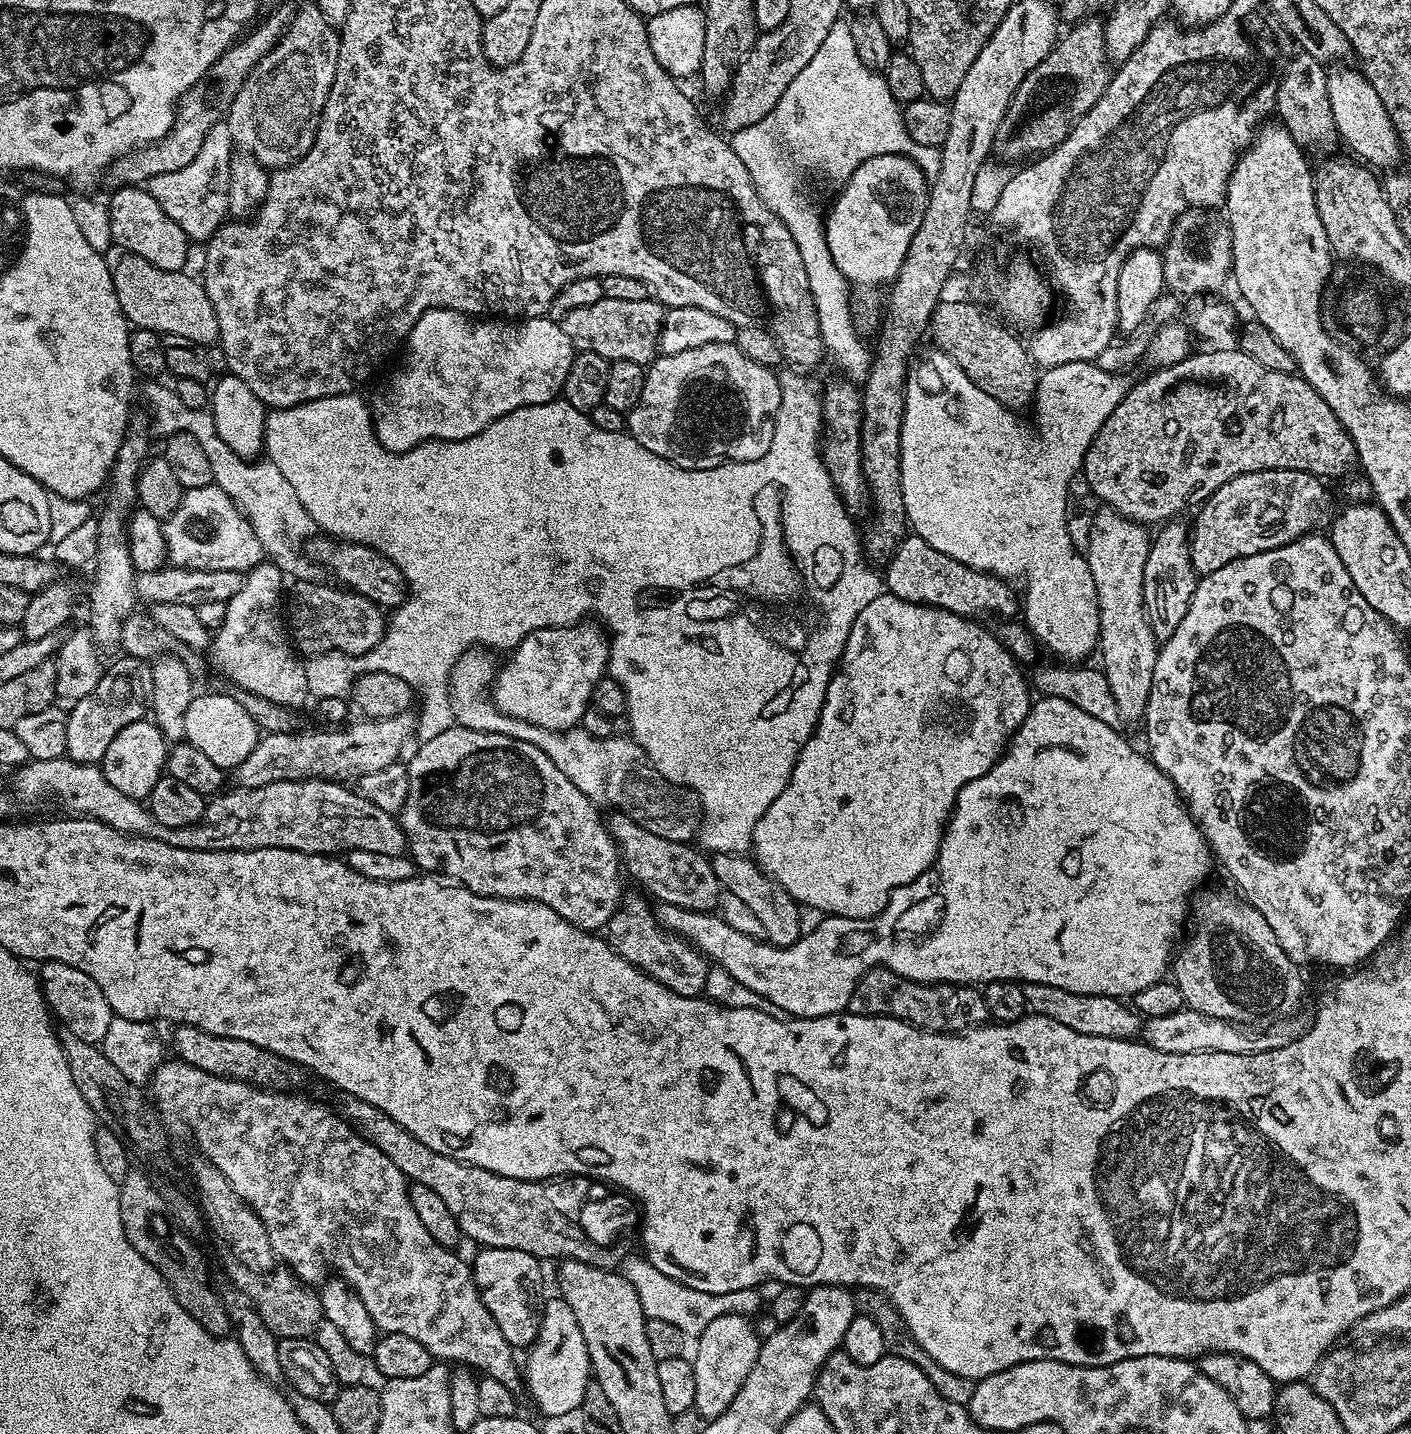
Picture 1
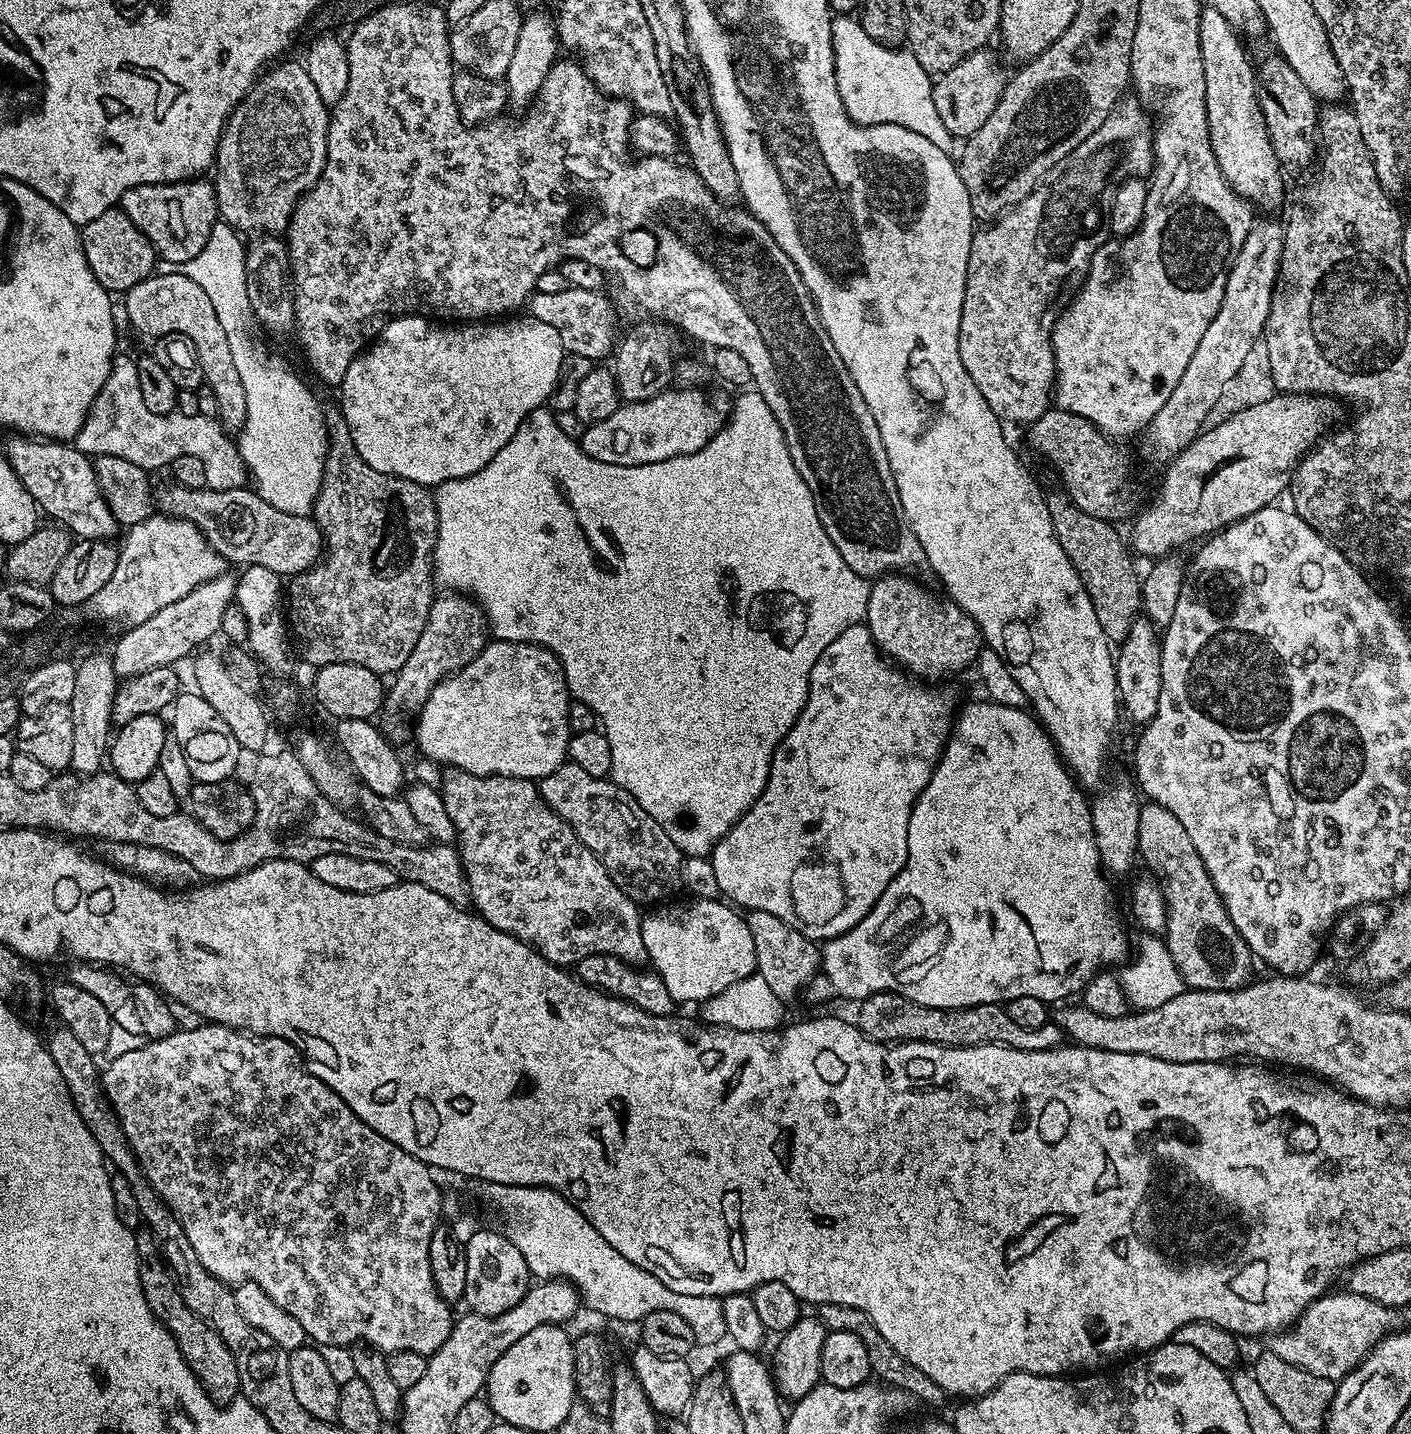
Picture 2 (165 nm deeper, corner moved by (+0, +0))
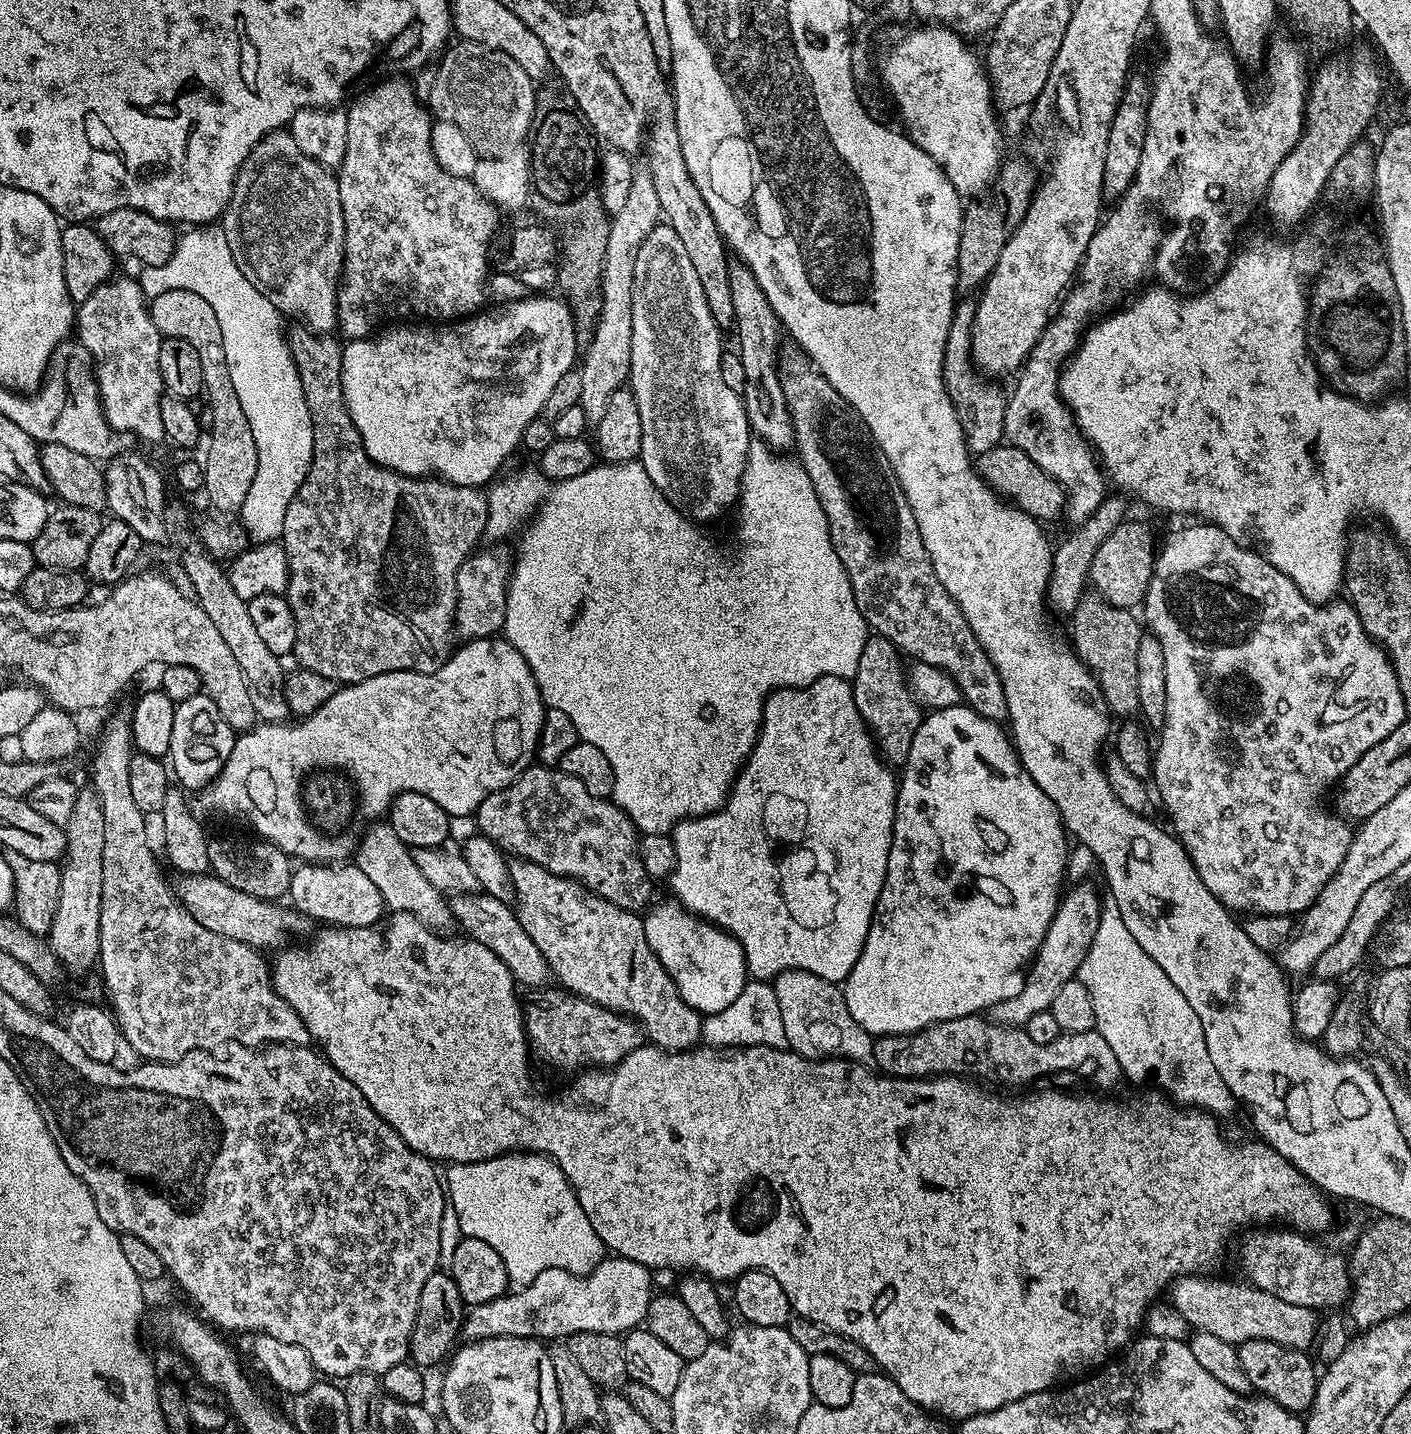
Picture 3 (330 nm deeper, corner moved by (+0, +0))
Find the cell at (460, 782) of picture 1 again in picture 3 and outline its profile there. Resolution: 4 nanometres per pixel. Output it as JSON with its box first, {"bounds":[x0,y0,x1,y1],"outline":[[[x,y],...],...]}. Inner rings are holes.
{"bounds":[508,859,701,1052],"outline":[[[513,859],[509,863],[508,873],[512,879],[514,911],[518,922],[522,922],[522,930],[526,930],[530,938],[534,938],[534,946],[542,950],[542,958],[546,958],[548,971],[561,989],[573,992],[575,996],[586,998],[603,1008],[609,1008],[612,1012],[622,1012],[632,1017],[643,1027],[645,1037],[655,1047],[665,1048],[667,1052],[686,1052],[701,1043],[701,1013],[682,1002],[678,986],[674,986],[670,974],[666,974],[654,950],[650,950],[643,919],[635,911],[614,906],[614,902],[585,888],[577,880],[555,876],[550,870],[529,860]]]}

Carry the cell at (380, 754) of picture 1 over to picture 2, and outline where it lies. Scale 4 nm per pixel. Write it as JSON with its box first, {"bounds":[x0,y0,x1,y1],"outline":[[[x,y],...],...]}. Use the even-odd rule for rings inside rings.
{"bounds":[382,592,488,744],"outline":[[[446,592],[440,595],[432,601],[427,624],[418,638],[417,645],[395,673],[394,682],[387,687],[385,693],[383,711],[386,718],[384,724],[382,723],[382,730],[394,744],[399,744],[406,732],[400,712],[409,715],[418,712],[433,692],[434,686],[468,665],[488,640],[487,617],[475,599],[460,592]]]}

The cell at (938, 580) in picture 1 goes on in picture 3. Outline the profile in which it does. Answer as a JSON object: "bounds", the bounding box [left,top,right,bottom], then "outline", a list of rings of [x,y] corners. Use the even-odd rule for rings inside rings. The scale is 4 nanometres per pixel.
{"bounds":[850,635,922,766],"outline":[[[873,635],[862,650],[862,658],[856,660],[856,673],[850,678],[854,706],[864,719],[883,759],[892,766],[902,766],[910,754],[910,742],[922,719],[922,705],[915,696],[906,672],[900,669],[901,653],[882,636]]]}

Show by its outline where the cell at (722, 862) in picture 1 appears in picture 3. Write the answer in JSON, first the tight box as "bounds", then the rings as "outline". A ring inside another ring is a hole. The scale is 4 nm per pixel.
{"bounds":[772,971,874,1065],"outline":[[[810,971],[780,972],[772,982],[781,1011],[782,1026],[785,1027],[786,1046],[793,1052],[808,1059],[839,1059],[852,1060],[857,1064],[873,1065],[874,1038],[868,1031],[863,1030],[846,1006],[843,989],[829,980],[818,978]]]}

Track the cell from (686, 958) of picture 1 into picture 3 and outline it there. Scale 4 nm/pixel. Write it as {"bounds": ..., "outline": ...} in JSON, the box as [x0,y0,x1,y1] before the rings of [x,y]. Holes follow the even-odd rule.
{"bounds":[523,986,646,1066],"outline":[[[556,986],[532,994],[523,1009],[528,1046],[538,1060],[547,1056],[573,1061],[580,1066],[611,1066],[641,1048],[646,1040],[643,1027],[632,1017],[612,1012]]]}

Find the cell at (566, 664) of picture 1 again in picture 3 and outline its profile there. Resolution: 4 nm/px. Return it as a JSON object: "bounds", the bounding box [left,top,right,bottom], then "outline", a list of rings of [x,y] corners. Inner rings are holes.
{"bounds":[203,638,546,866],"outline":[[[489,638],[470,640],[461,643],[459,647],[453,651],[452,655],[448,657],[447,662],[437,670],[437,672],[407,672],[406,670],[398,670],[397,672],[391,672],[390,674],[378,674],[374,678],[366,678],[362,682],[357,684],[349,684],[347,686],[337,687],[335,694],[327,700],[323,706],[320,707],[314,714],[305,716],[297,719],[295,722],[260,722],[255,726],[248,729],[246,732],[241,732],[236,737],[234,746],[230,750],[230,758],[226,758],[226,762],[222,766],[222,770],[217,774],[215,780],[208,785],[206,791],[203,793],[204,800],[212,808],[221,808],[228,816],[241,816],[244,820],[249,820],[252,823],[252,828],[257,837],[262,840],[269,840],[274,846],[278,846],[281,851],[286,853],[290,858],[295,858],[300,862],[307,862],[310,864],[326,864],[329,866],[339,865],[341,862],[347,861],[349,857],[355,853],[358,847],[357,837],[352,837],[352,819],[357,816],[360,820],[368,820],[367,822],[376,822],[381,819],[387,813],[388,809],[392,807],[392,799],[395,796],[399,796],[402,792],[417,792],[422,794],[426,798],[430,798],[434,802],[438,802],[438,806],[442,806],[442,810],[447,812],[449,817],[456,815],[468,815],[471,816],[475,813],[477,806],[487,798],[490,794],[494,794],[498,790],[502,790],[506,786],[510,786],[510,782],[514,782],[514,778],[518,778],[524,773],[527,768],[533,767],[534,761],[538,756],[538,749],[540,746],[540,731],[544,725],[544,714],[546,711],[546,701],[544,699],[543,692],[538,690],[538,682],[536,681],[536,675],[530,670],[528,660],[522,658],[522,654],[518,650],[514,650],[514,646],[508,643],[503,638]]]}

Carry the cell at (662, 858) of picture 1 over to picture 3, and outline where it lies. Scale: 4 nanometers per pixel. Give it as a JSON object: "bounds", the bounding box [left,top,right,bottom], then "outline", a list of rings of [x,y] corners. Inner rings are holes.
{"bounds":[474,766,653,910],"outline":[[[533,766],[527,768],[518,778],[514,778],[514,782],[510,782],[510,786],[506,786],[502,790],[498,790],[494,794],[487,796],[487,798],[477,806],[474,817],[479,835],[490,838],[490,842],[494,842],[498,845],[500,851],[507,854],[509,857],[529,860],[538,866],[542,866],[546,870],[550,870],[555,876],[567,876],[573,880],[577,880],[578,883],[583,884],[585,888],[589,888],[592,892],[597,892],[602,898],[614,902],[614,906],[618,906],[619,908],[640,910],[640,907],[643,909],[645,905],[649,903],[647,900],[652,896],[653,881],[650,879],[648,872],[644,869],[640,861],[638,830],[632,824],[631,815],[625,812],[621,805],[613,802],[611,799],[590,794],[590,790],[586,790],[586,786],[582,786],[582,782],[578,782],[578,778],[574,778],[570,774],[560,771],[559,767]]]}

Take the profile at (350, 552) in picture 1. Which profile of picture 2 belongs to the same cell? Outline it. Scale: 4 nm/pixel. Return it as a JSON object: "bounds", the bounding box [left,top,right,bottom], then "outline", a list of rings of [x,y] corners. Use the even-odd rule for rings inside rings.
{"bounds":[159,482,326,578],"outline":[[[175,482],[169,485],[161,492],[159,489],[159,511],[198,526],[209,546],[229,565],[266,566],[266,570],[274,570],[282,578],[291,578],[313,568],[326,551],[324,536],[311,515],[299,516],[275,509],[251,487],[214,490],[184,488]]]}

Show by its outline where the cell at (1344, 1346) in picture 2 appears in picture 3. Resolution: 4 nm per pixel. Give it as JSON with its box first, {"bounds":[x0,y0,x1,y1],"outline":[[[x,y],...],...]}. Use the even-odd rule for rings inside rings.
{"bounds":[1170,1275,1318,1350],"outline":[[[1207,1275],[1182,1276],[1171,1285],[1170,1303],[1186,1318],[1195,1331],[1214,1334],[1222,1342],[1240,1345],[1242,1342],[1261,1340],[1278,1342],[1278,1346],[1308,1350],[1318,1340],[1317,1313],[1306,1306],[1294,1306],[1294,1302],[1282,1302],[1266,1290],[1254,1288],[1247,1282],[1235,1284],[1232,1280],[1208,1280]]]}

